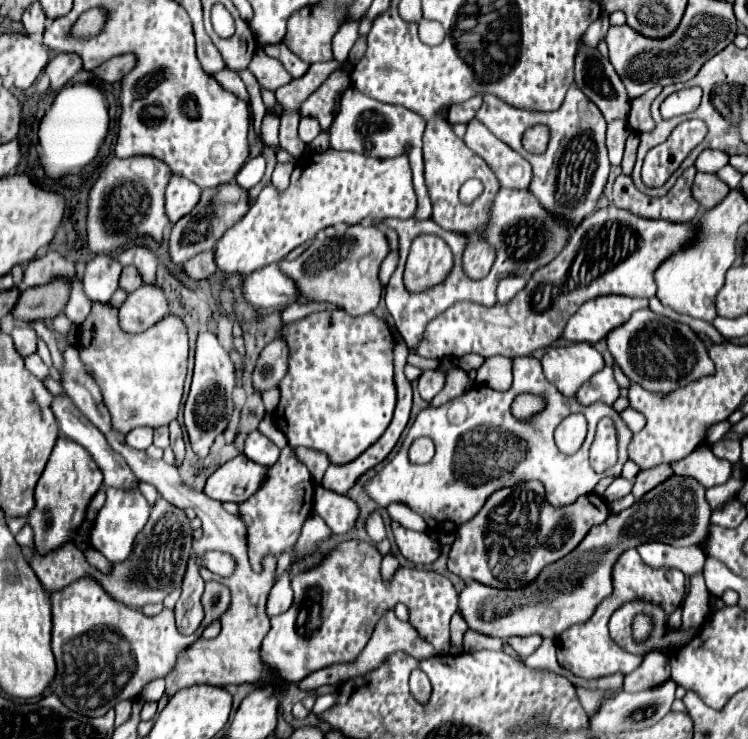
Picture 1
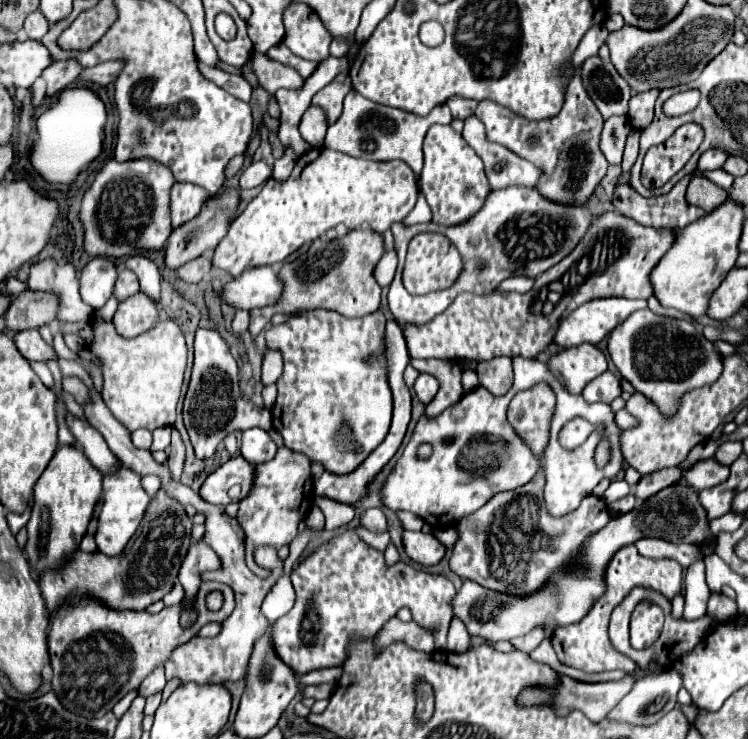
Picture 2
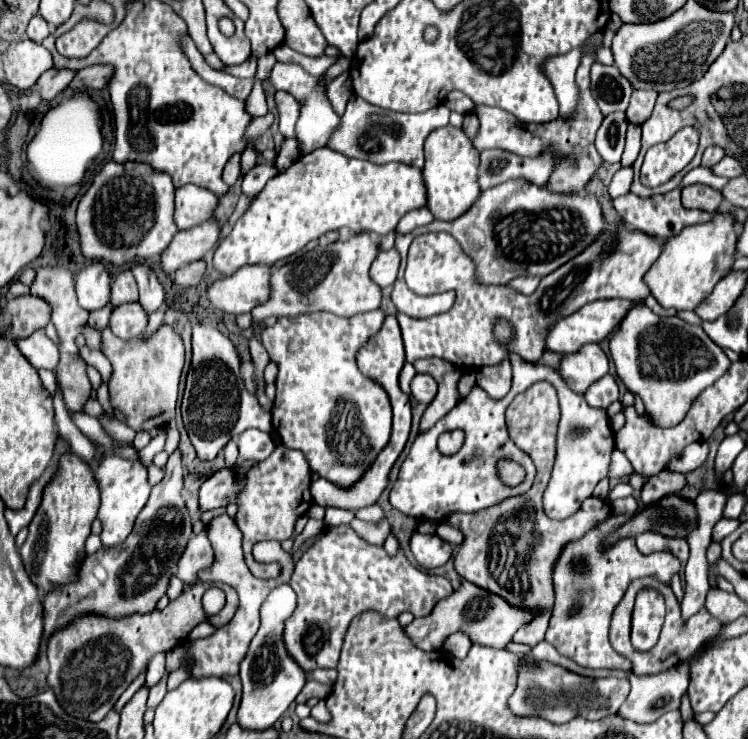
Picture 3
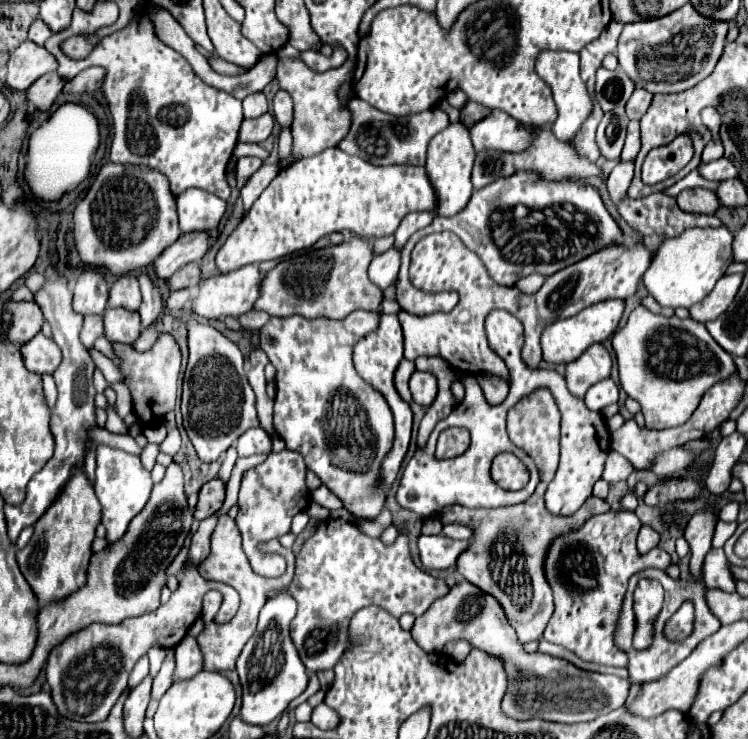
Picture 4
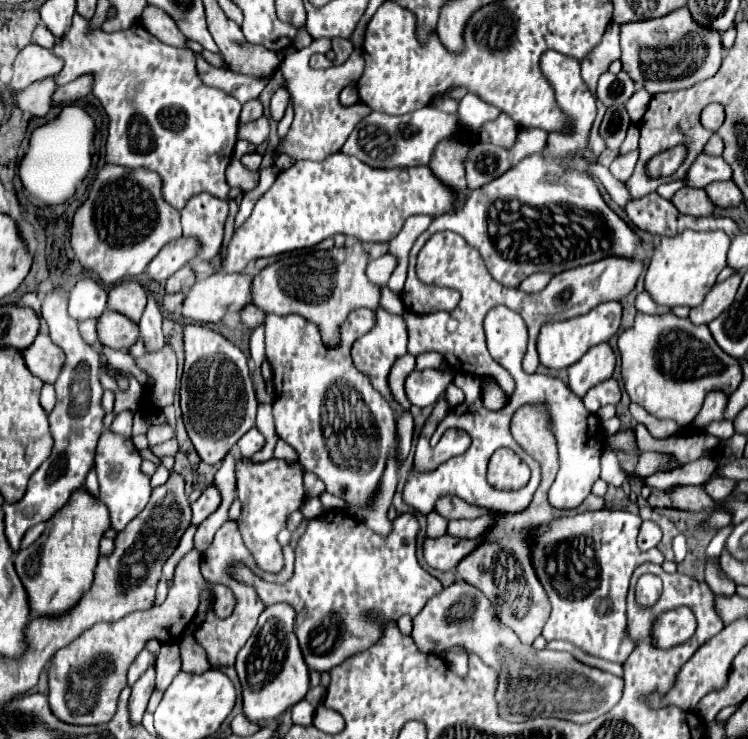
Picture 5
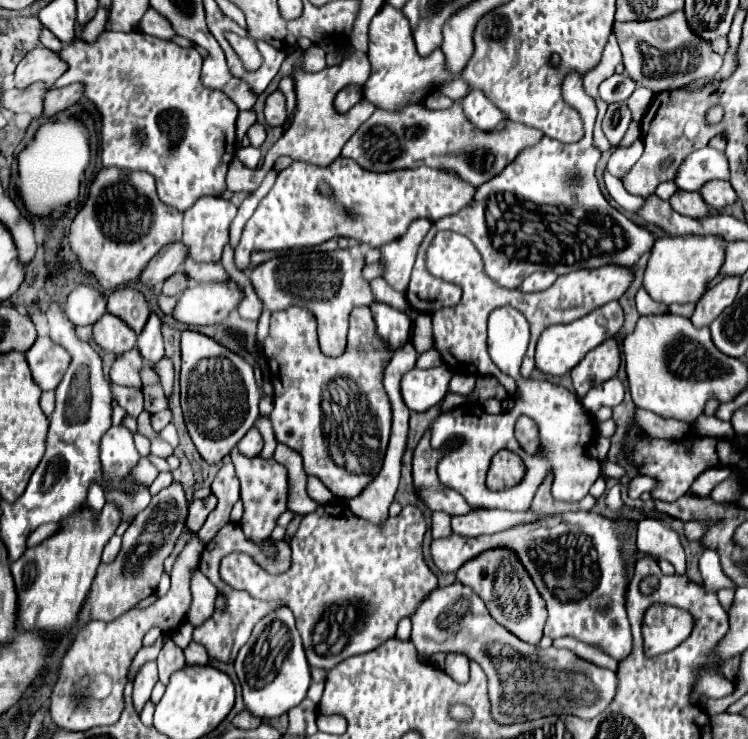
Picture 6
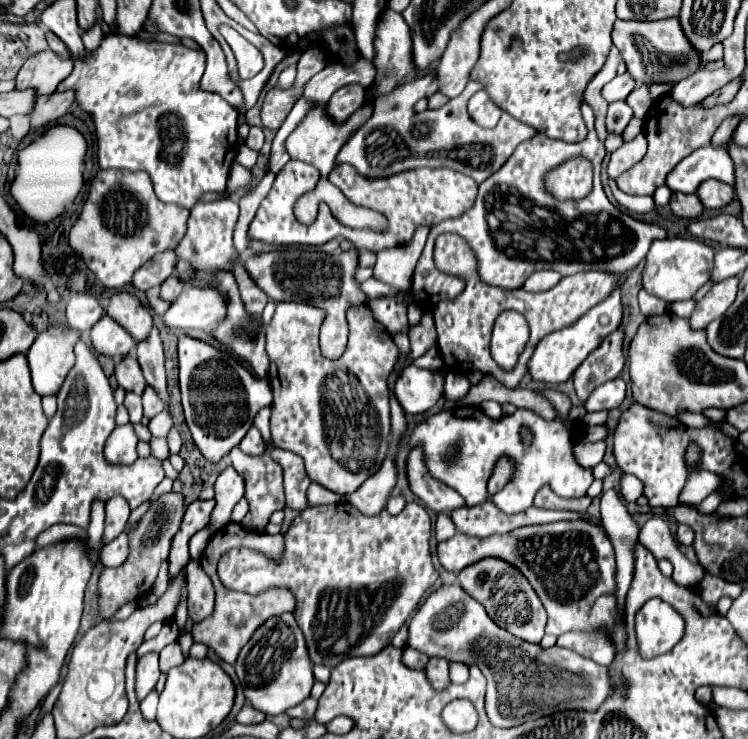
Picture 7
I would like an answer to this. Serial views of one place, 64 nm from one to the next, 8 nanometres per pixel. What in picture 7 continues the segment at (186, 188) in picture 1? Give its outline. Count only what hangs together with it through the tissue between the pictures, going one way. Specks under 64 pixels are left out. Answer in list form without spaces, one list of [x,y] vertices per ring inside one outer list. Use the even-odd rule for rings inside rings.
[[[230,198],[214,202],[198,202],[190,210],[188,230],[184,240],[178,244],[176,254],[188,260],[196,270],[230,270],[230,260],[238,256],[232,246],[232,232],[238,218],[238,204]]]

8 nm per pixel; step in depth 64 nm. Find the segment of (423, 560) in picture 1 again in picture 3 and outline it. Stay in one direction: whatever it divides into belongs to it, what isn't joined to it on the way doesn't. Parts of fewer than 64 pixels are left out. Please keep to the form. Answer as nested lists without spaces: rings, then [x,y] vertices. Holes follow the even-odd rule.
[[[414,532],[410,538],[410,550],[416,562],[424,568],[436,568],[450,560],[452,546],[440,540],[436,534],[420,534]]]

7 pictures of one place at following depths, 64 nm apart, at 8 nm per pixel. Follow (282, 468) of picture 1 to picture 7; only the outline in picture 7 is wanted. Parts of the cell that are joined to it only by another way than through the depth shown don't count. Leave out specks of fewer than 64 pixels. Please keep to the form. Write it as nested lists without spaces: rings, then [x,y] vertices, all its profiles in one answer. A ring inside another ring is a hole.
[[[238,446],[232,448],[230,452],[230,460],[232,466],[236,468],[236,472],[240,472],[240,476],[244,478],[244,498],[248,500],[248,514],[242,520],[242,526],[248,528],[250,532],[266,532],[266,524],[270,522],[272,512],[276,510],[284,510],[284,484],[282,484],[282,468],[280,464],[276,464],[272,460],[270,454],[262,454],[262,456],[246,456]]]

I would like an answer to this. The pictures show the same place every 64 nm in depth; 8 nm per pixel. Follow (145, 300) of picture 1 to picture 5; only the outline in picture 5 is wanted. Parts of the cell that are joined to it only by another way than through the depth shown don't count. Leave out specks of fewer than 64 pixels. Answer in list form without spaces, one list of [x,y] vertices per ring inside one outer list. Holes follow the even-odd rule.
[[[106,310],[98,320],[98,338],[110,348],[128,350],[138,340],[138,324],[132,324],[132,320],[120,316],[120,312]]]

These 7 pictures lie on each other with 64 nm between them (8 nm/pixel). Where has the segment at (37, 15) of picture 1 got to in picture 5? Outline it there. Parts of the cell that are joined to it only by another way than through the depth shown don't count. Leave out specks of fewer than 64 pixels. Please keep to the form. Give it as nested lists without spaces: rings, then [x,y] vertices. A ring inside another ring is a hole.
[[[38,24],[32,32],[32,40],[38,44],[38,46],[44,46],[44,48],[52,48],[56,44],[56,38],[52,36],[52,32],[48,32],[48,28],[44,24]]]

